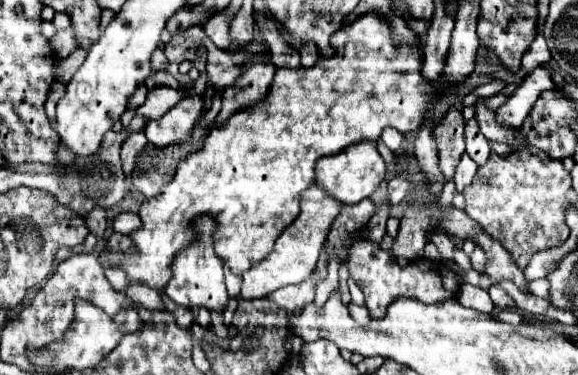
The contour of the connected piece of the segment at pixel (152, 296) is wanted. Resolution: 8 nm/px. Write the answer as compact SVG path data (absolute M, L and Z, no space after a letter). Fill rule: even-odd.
M136 283L129 285L126 294L135 303L149 310L165 310L166 307L159 291L148 287L145 284Z

